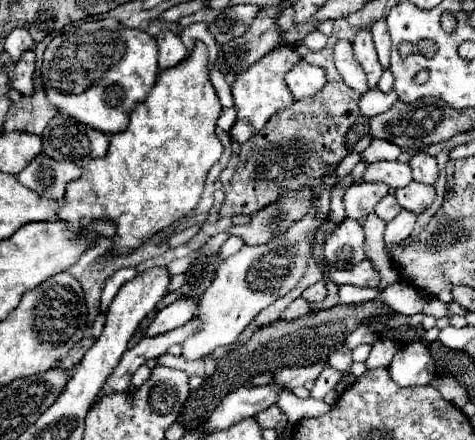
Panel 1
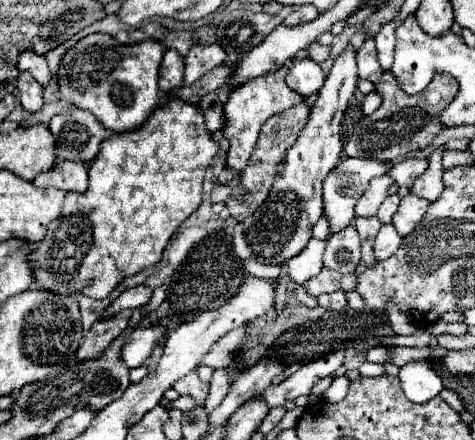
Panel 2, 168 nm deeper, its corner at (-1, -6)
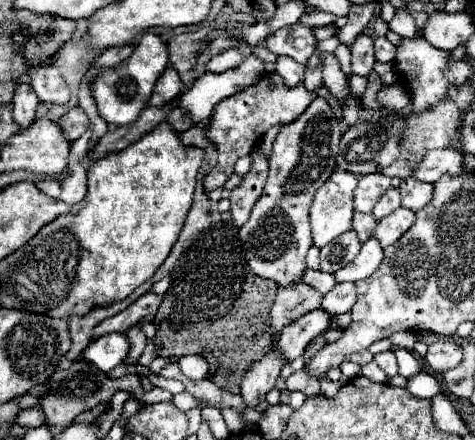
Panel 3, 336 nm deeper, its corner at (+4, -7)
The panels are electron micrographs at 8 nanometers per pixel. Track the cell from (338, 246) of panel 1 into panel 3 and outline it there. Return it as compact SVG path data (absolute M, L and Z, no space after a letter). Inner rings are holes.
M350 229L342 233L340 237L336 237L326 247L320 249L320 271L336 273L338 269L342 269L344 265L356 259L356 255L360 253L360 247L362 245L356 237L356 231Z

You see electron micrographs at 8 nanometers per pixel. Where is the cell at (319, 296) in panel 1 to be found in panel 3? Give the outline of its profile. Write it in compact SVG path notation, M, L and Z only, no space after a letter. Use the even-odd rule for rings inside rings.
M336 283L332 291L328 291L322 299L322 309L330 315L340 315L352 309L356 303L356 289L354 283Z

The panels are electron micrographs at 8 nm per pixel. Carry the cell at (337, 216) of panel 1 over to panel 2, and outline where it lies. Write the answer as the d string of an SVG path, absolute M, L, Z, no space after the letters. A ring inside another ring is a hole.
M323 268L321 274L307 280L303 284L303 288L313 298L317 298L319 294L325 294L325 292L335 292L335 290L349 292L349 290L355 288L355 274L335 274L333 270Z

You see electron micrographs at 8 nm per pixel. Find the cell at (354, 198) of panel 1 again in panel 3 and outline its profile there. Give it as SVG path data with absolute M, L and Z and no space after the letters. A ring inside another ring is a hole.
M368 173L360 175L360 183L354 189L354 211L370 213L378 199L390 189L390 177L382 173Z

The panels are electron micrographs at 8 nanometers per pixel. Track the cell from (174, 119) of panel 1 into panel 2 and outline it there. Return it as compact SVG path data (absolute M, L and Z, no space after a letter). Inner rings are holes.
M175 102L167 110L155 110L143 126L103 140L99 156L89 168L89 190L85 194L67 194L61 208L63 216L49 224L43 242L27 256L37 288L65 296L79 292L103 300L127 276L157 264L173 232L199 208L203 174L217 150L219 144L211 140L201 110L197 106L183 106L183 102Z

